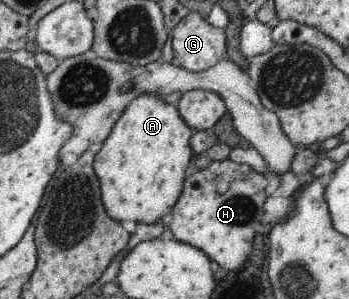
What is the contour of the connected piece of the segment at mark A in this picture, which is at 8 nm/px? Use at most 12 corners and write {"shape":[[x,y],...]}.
{"shape":[[131,100],[93,158],[106,214],[165,221],[194,158],[176,107]]}

